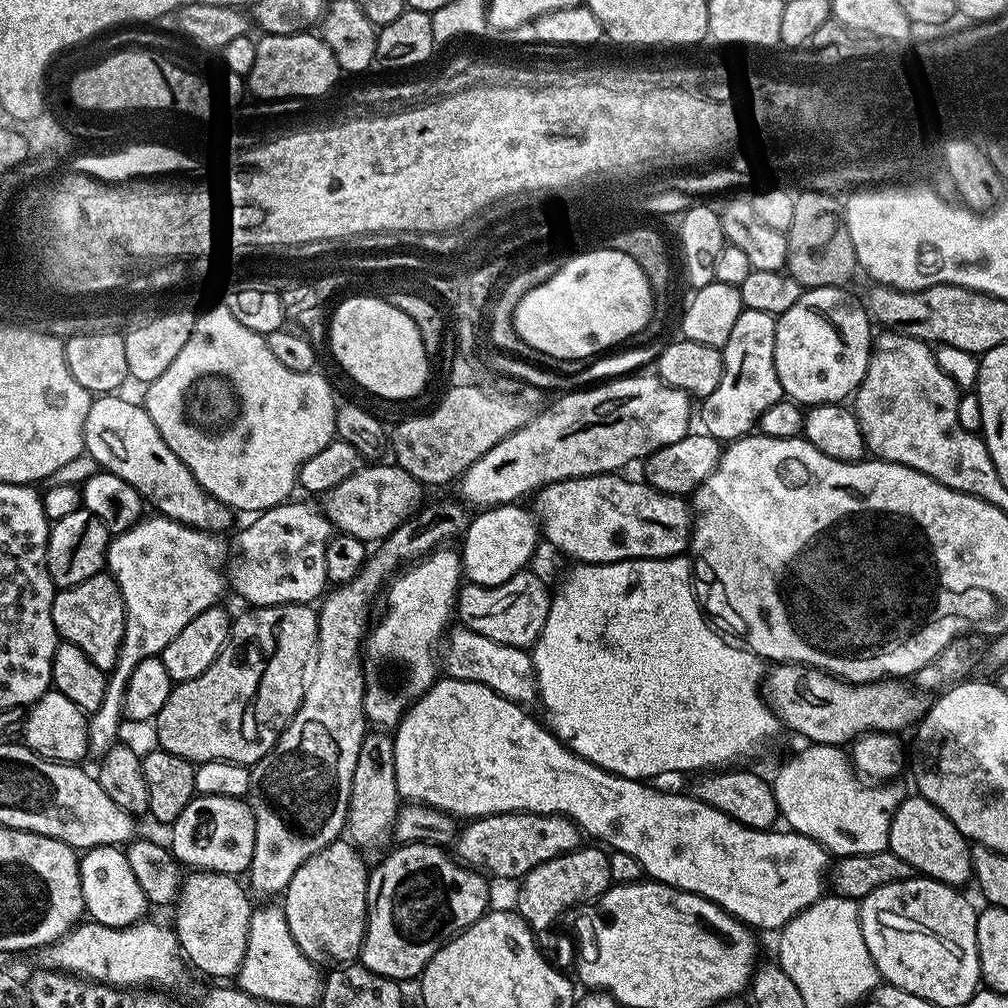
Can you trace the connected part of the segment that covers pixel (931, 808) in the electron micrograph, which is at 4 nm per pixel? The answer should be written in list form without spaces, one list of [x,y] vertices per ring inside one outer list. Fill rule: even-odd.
[[[919,794],[905,795],[890,822],[887,851],[898,854],[902,862],[910,865],[913,873],[930,880],[941,880],[953,886],[964,886],[967,880],[969,883],[973,879],[972,849],[973,845],[958,830],[958,826],[954,826],[954,822],[950,822],[938,806]]]

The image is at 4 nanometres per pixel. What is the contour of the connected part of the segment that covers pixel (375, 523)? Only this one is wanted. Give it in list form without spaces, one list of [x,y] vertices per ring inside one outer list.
[[[372,462],[362,466],[346,478],[346,482],[338,482],[338,486],[323,493],[322,508],[332,521],[333,529],[365,542],[379,542],[421,507],[420,499],[425,492],[421,483],[395,463],[384,463]]]

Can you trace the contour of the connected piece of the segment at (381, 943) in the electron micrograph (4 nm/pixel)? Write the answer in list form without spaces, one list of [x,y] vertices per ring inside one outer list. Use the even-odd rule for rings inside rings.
[[[404,842],[396,848],[377,868],[371,869],[368,877],[368,921],[366,922],[366,930],[364,931],[364,941],[360,947],[359,963],[365,964],[370,970],[374,970],[374,974],[382,974],[386,978],[401,982],[404,980],[415,980],[430,962],[430,958],[439,950],[447,940],[459,934],[462,930],[466,930],[474,922],[478,922],[478,918],[482,918],[484,913],[489,911],[488,904],[488,884],[489,877],[483,872],[477,872],[474,868],[469,868],[467,864],[460,863],[455,855],[444,853],[445,849],[439,844],[431,842]]]

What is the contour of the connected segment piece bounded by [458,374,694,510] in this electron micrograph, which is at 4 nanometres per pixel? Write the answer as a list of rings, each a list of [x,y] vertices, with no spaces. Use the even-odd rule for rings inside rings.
[[[633,374],[622,376],[595,386],[581,388],[578,392],[566,392],[555,397],[549,408],[535,413],[517,432],[502,438],[496,446],[491,446],[486,454],[466,469],[458,479],[459,499],[465,505],[477,504],[477,509],[495,508],[497,504],[514,504],[531,497],[547,484],[597,476],[603,472],[619,473],[627,464],[643,461],[652,452],[670,442],[678,442],[689,435],[688,428],[694,424],[694,400],[682,390],[670,386],[659,376]]]

